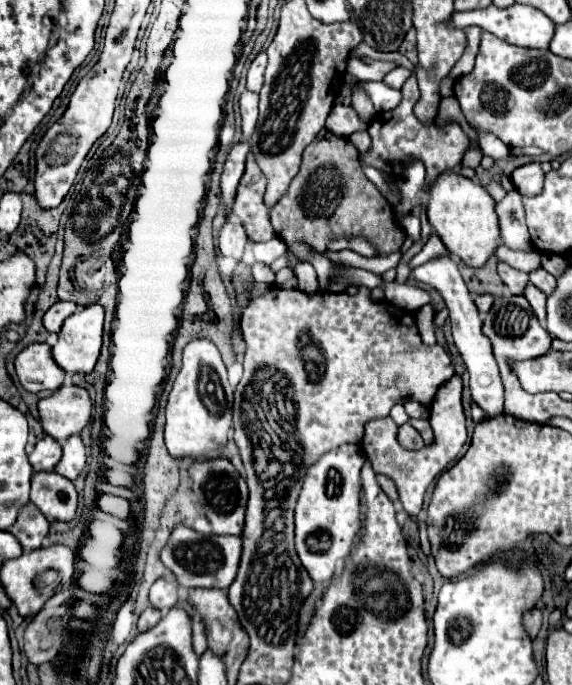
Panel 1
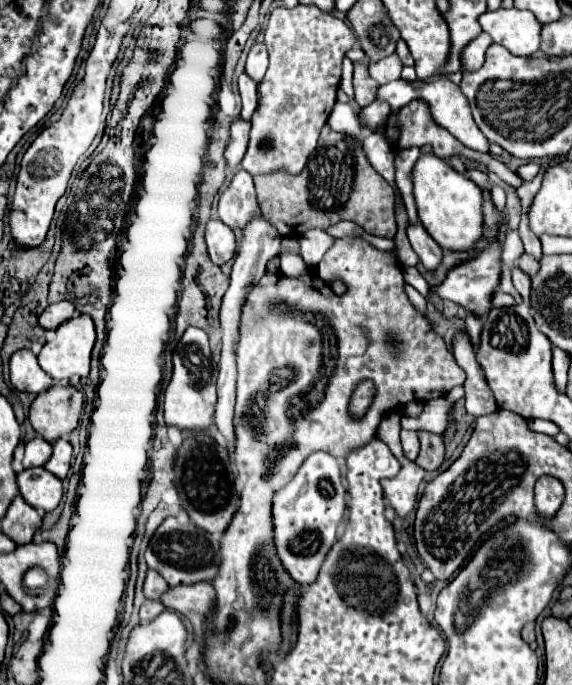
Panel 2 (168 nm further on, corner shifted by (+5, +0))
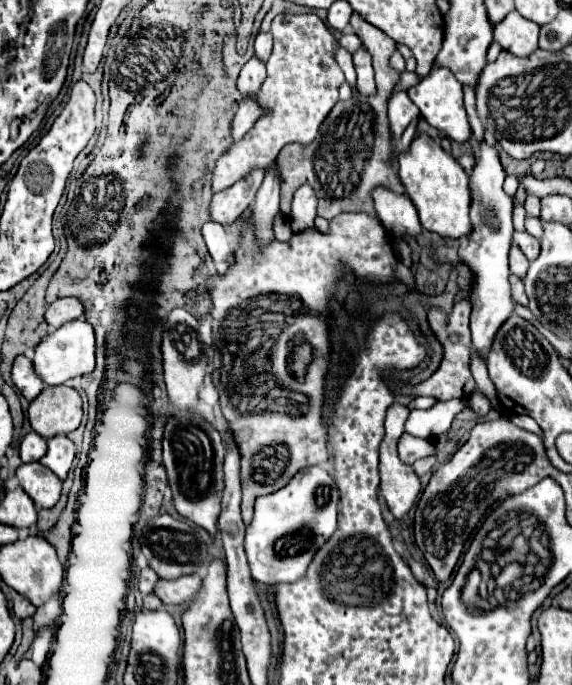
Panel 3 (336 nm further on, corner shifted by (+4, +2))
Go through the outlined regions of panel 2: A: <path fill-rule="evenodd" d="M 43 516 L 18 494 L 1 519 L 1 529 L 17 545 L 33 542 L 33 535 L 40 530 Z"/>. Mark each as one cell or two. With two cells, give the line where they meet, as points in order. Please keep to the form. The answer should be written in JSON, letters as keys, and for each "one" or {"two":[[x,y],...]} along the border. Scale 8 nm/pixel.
{"A":"one"}

